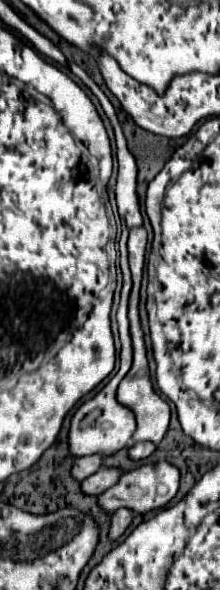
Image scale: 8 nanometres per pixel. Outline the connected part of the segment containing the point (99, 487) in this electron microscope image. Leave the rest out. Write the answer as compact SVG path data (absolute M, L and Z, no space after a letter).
M102 467L102 471L96 471L94 475L82 481L82 491L86 495L102 495L102 491L118 483L120 475L124 475L124 471L118 467Z

